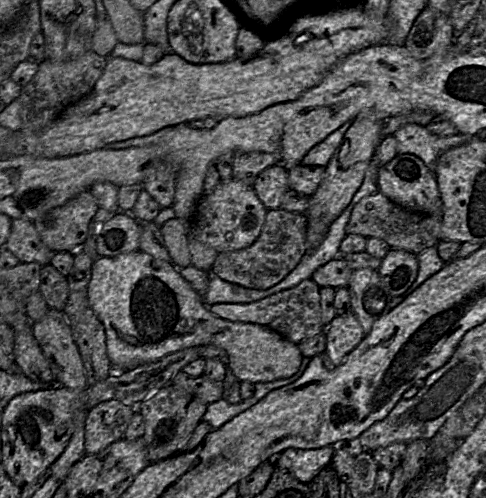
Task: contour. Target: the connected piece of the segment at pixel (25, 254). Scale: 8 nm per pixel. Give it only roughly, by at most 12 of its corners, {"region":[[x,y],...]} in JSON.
{"region":[[13,219],[4,248],[23,263],[49,263],[53,252],[34,224]]}

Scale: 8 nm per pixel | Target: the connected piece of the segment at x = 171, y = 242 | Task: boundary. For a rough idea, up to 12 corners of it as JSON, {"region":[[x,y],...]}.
{"region":[[178,218],[159,227],[171,262],[191,265],[188,227]]}

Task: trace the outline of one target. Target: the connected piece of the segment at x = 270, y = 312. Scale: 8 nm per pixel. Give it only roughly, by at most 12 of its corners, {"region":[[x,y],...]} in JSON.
{"region":[[309,278],[255,302],[207,308],[299,344],[324,333]]}

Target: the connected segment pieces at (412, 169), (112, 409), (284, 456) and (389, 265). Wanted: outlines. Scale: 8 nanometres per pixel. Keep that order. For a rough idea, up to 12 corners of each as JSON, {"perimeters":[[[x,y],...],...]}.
{"perimeters":[[[413,154],[378,170],[380,193],[411,211],[439,215],[434,172]],[[108,400],[84,419],[85,453],[123,438],[136,407]],[[333,445],[288,448],[274,460],[301,482],[330,465]],[[390,249],[377,271],[391,296],[413,284],[416,254]]]}

